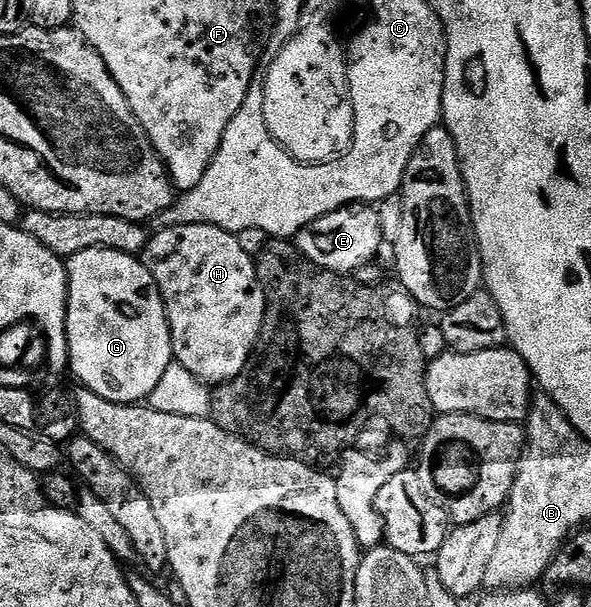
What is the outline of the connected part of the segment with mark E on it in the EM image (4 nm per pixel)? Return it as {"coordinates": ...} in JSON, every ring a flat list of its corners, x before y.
{"coordinates":[[351,203,332,213,324,213,324,217,304,225,298,231,296,246,298,253,309,263,314,263,325,271,335,271,338,275,353,276,361,272,362,268,371,266,378,250,384,247,378,212,373,206]]}

